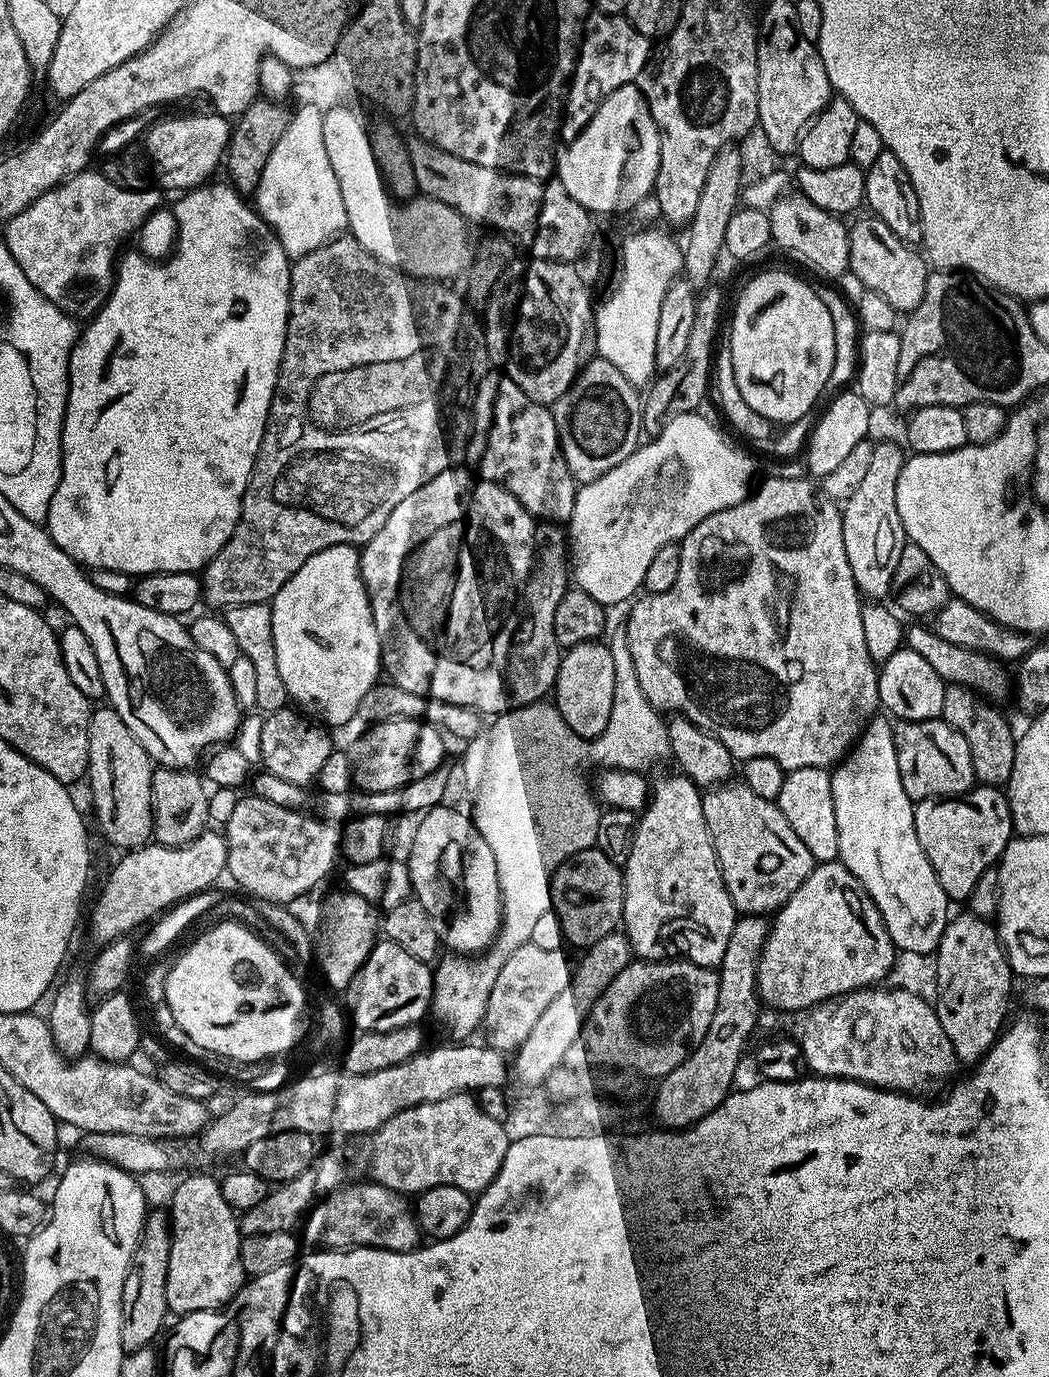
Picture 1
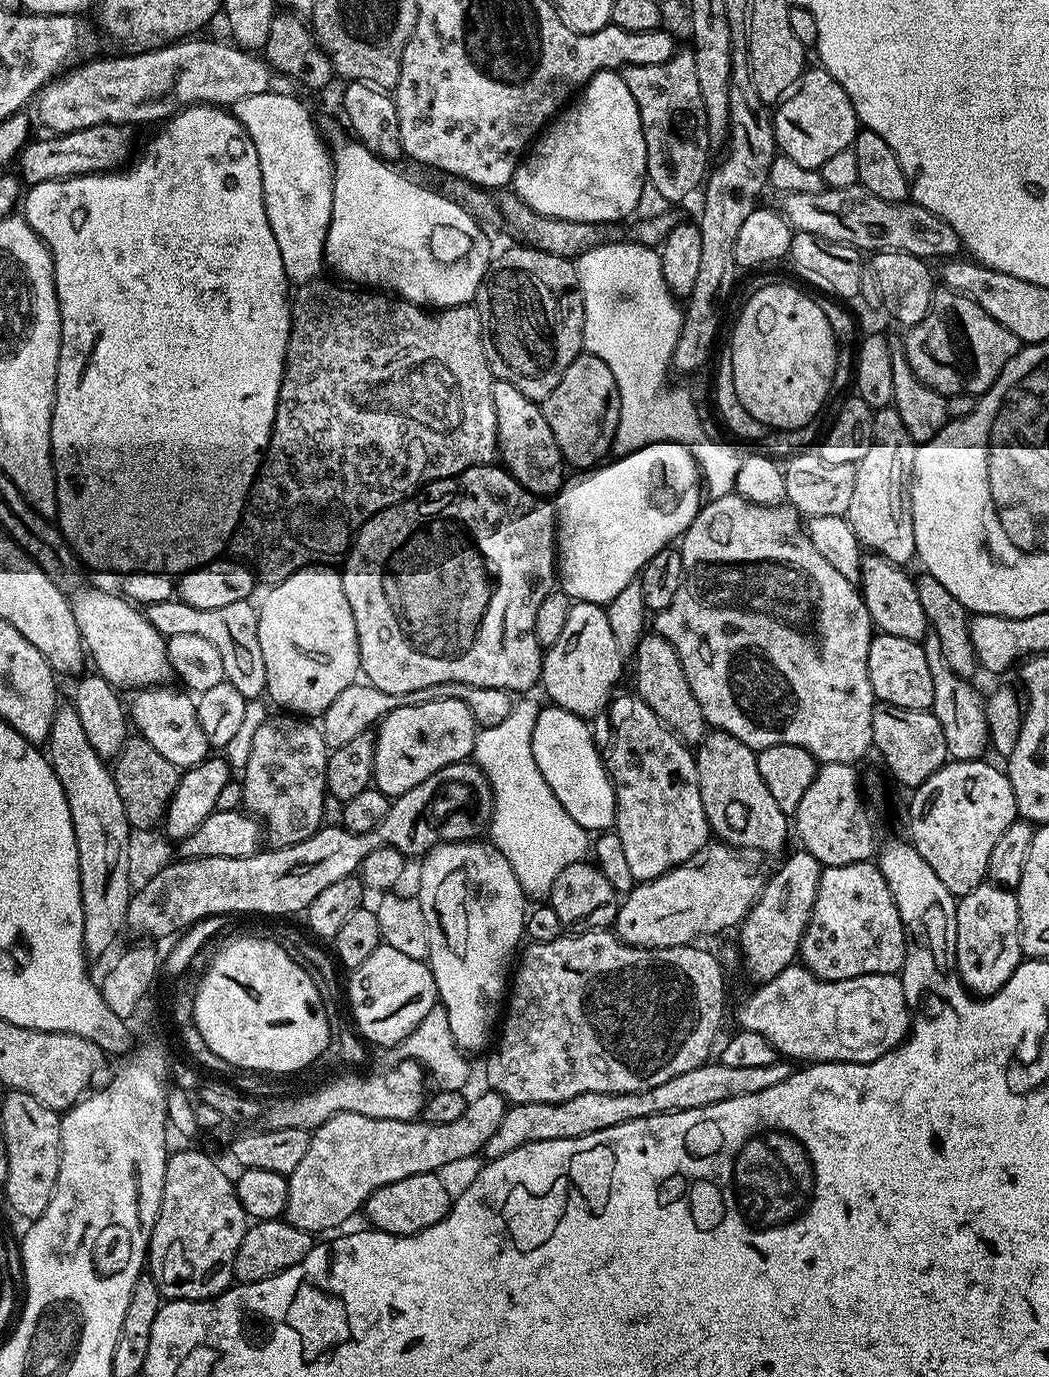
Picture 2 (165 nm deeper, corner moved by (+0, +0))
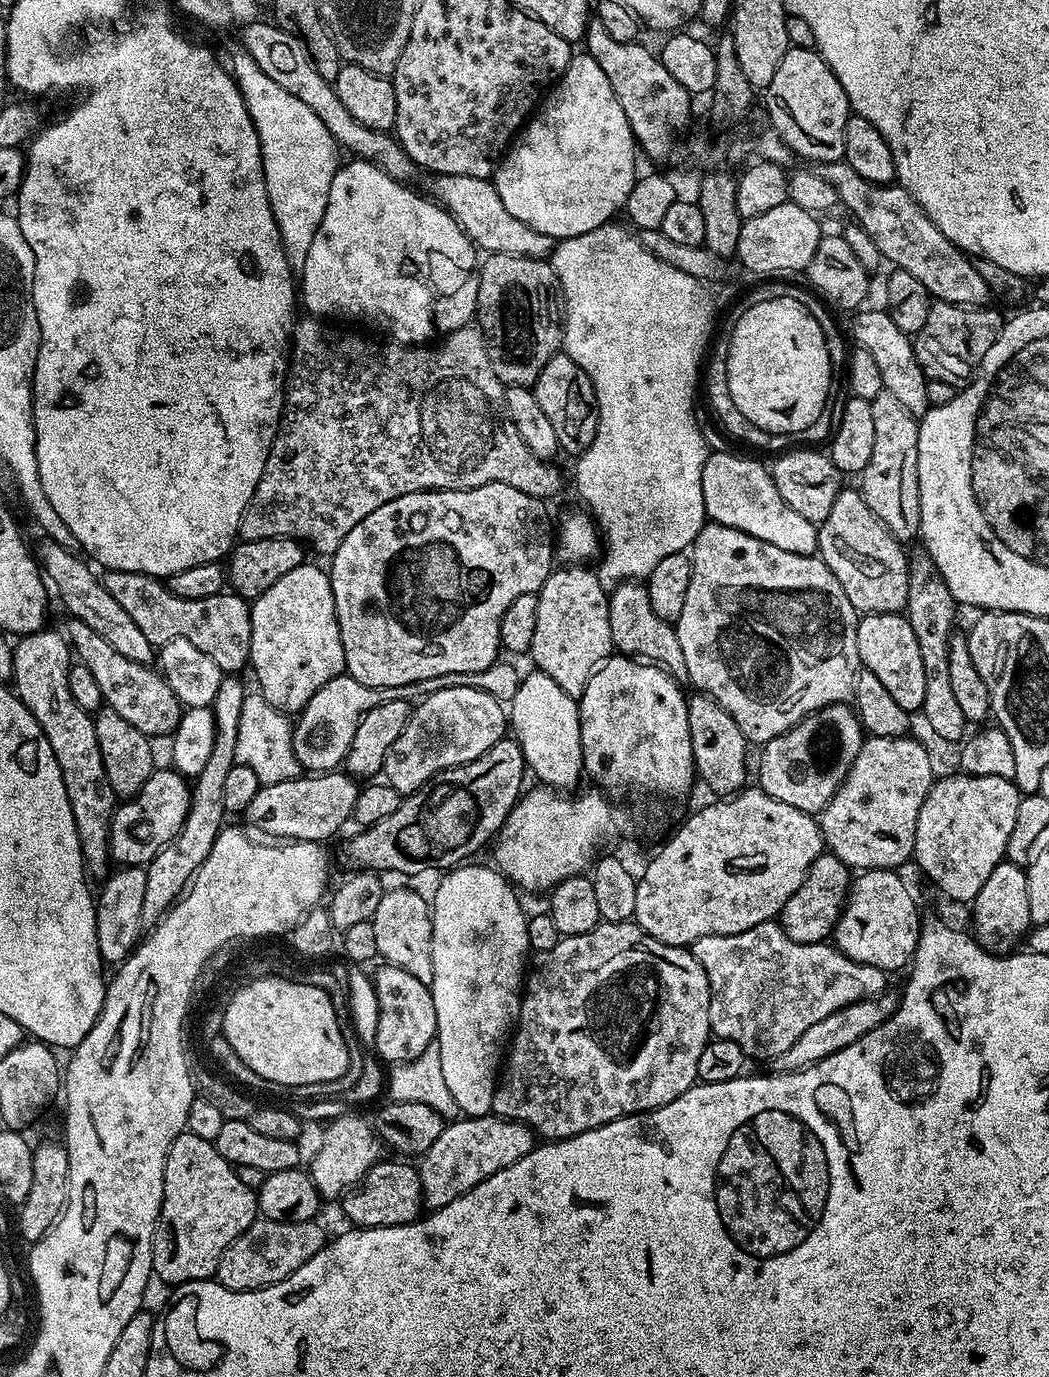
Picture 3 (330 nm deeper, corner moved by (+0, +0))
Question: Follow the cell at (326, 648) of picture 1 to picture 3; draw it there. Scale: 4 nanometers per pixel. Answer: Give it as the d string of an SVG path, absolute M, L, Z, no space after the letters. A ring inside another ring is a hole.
M305 562L299 564L290 574L282 574L266 594L251 601L252 637L250 638L251 671L256 671L256 680L260 683L259 695L285 714L298 714L330 682L345 671L342 638L338 630L338 618L334 606L332 578L316 564Z

